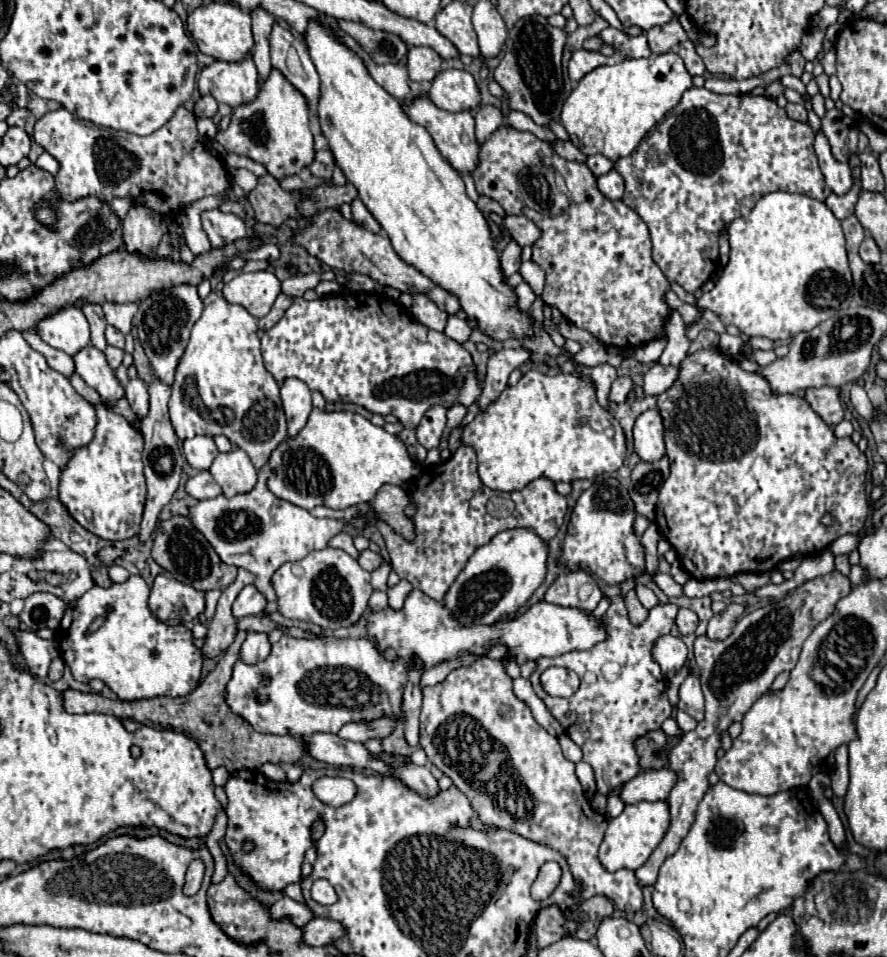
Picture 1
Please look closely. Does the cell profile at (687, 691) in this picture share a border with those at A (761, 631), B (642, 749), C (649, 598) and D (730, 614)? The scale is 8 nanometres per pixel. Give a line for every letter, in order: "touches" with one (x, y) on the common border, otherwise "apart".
A: touches (702, 693)
B: apart
C: apart
D: apart

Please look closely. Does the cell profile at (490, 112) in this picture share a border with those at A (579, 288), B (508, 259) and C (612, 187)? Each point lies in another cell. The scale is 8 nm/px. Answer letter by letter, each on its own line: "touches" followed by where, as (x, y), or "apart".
A: touches (491, 134)
B: apart
C: apart

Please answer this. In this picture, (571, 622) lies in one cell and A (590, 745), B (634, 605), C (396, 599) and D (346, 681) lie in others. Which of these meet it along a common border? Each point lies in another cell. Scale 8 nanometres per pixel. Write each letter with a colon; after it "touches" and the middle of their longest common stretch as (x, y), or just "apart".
A: touches (579, 649)
B: apart
C: touches (403, 601)
D: touches (374, 645)

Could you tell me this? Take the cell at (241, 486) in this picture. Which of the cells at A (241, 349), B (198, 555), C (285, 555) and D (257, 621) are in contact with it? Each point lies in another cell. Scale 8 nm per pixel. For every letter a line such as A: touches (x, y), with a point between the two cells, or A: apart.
A: touches (247, 455)
B: apart
C: touches (243, 492)
D: apart

